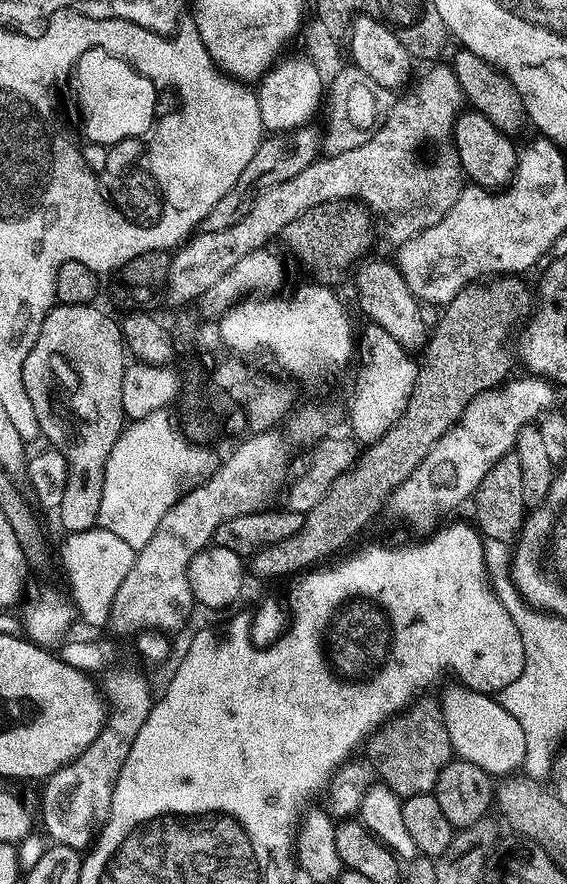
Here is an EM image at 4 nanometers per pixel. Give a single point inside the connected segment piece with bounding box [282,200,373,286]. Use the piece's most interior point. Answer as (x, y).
(327, 234)

